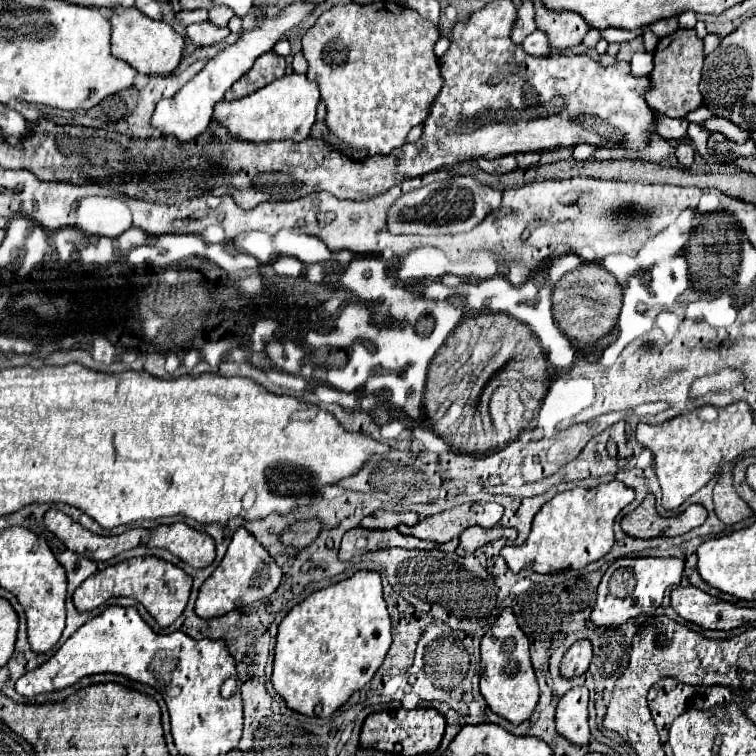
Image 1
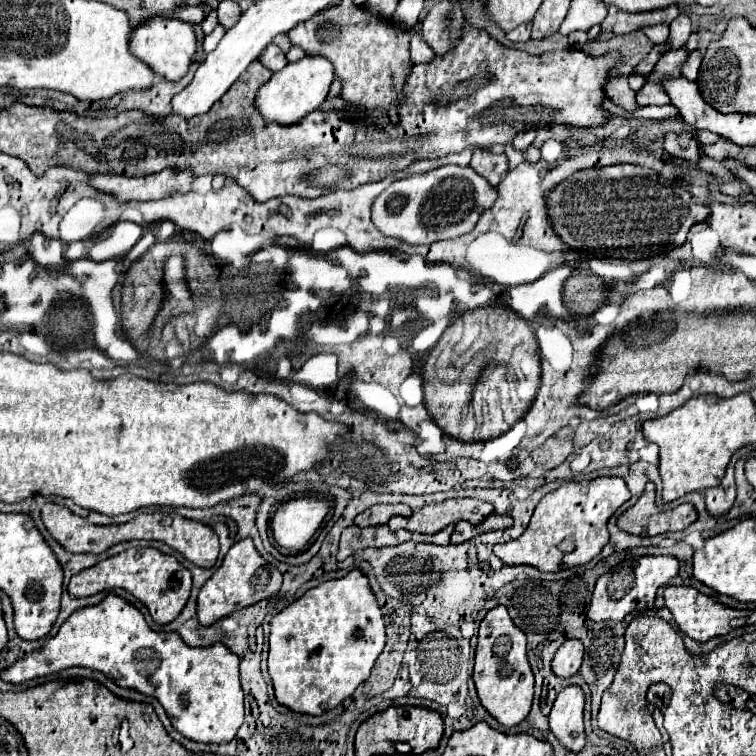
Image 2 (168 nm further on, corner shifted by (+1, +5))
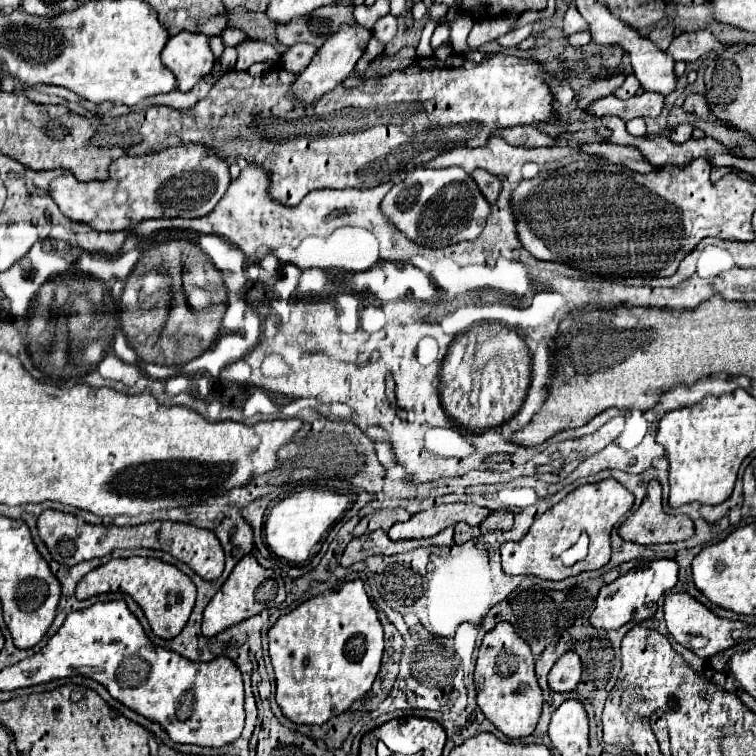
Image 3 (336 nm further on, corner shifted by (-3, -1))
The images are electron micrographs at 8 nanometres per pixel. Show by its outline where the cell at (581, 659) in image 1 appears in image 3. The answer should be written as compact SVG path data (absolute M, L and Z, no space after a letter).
M564 653L552 667L548 675L548 685L556 693L566 693L574 691L576 685L580 683L580 673L582 673L582 663L576 653Z

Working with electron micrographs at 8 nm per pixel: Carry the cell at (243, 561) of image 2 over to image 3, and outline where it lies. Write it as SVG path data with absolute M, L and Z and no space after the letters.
M246 555L230 573L226 583L220 587L220 591L212 597L212 601L204 609L204 621L202 621L202 635L214 637L220 631L238 625L240 621L246 621L254 615L258 615L264 609L276 607L286 599L284 581L280 575L276 575L270 569L264 569L254 557Z

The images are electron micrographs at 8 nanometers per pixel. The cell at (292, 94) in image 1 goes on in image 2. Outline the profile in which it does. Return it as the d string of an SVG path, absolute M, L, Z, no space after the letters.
M306 55L304 59L300 59L296 63L288 63L284 69L276 71L272 75L272 79L264 87L258 89L256 99L254 99L254 107L268 123L278 123L284 127L296 125L324 103L332 81L334 81L332 63L326 61L324 57Z

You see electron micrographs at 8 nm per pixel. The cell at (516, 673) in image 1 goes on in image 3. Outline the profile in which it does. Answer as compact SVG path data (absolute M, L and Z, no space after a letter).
M498 623L490 633L484 635L476 661L474 685L478 707L486 719L508 739L528 737L536 729L542 711L542 691L534 675L534 659L530 647L514 633L512 625Z

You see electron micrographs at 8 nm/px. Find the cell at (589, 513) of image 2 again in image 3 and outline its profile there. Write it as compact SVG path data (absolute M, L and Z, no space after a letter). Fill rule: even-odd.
M604 479L600 483L580 485L578 489L568 493L558 505L542 513L536 519L536 523L530 527L528 535L524 535L516 543L504 543L500 547L502 569L508 575L528 573L528 575L536 575L540 579L552 579L552 581L560 581L560 579L578 575L582 571L600 569L610 561L610 531L630 511L632 505L634 505L634 495L616 479ZM580 531L586 531L590 537L588 557L572 567L566 567L558 557L564 549L568 549L572 543L578 541Z

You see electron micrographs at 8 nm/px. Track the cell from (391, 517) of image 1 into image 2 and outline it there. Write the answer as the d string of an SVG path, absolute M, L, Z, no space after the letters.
M372 505L370 509L366 509L364 513L360 513L354 523L358 527L370 527L370 525L384 525L388 523L392 517L410 517L412 509L408 505Z

